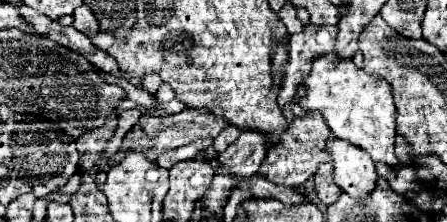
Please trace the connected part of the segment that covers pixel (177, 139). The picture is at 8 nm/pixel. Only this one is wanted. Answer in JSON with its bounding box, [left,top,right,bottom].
[121,109,229,161]

